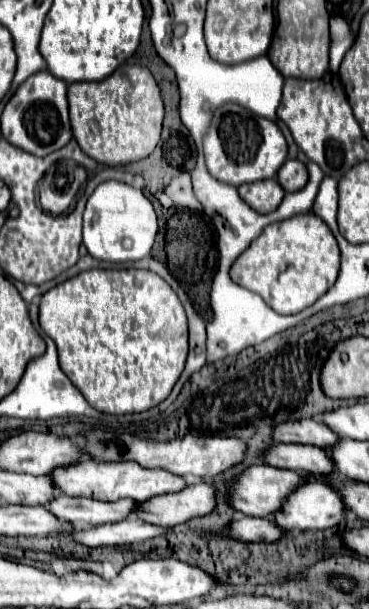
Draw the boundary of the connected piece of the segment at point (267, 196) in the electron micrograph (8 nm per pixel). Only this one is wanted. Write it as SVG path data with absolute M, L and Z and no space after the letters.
M263 179L239 187L241 199L251 205L257 213L271 213L283 201L283 187L275 179Z

